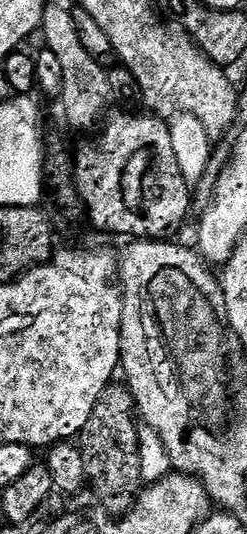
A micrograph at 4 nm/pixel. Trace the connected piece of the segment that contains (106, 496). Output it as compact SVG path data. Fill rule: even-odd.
M112 383L105 387L101 399L97 399L97 407L93 407L93 415L79 433L77 444L85 462L88 486L92 488L96 497L101 501L102 510L111 516L120 517L128 512L135 504L135 498L143 487L143 476L139 457L139 425L135 423L137 417L135 401L126 384Z

